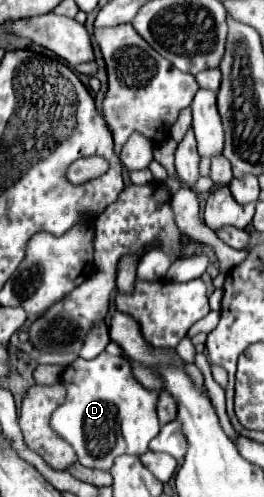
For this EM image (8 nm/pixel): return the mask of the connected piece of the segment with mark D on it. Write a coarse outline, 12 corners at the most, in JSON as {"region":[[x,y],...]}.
{"region":[[124,356],[78,358],[50,426],[110,470],[158,436],[158,392]]}

